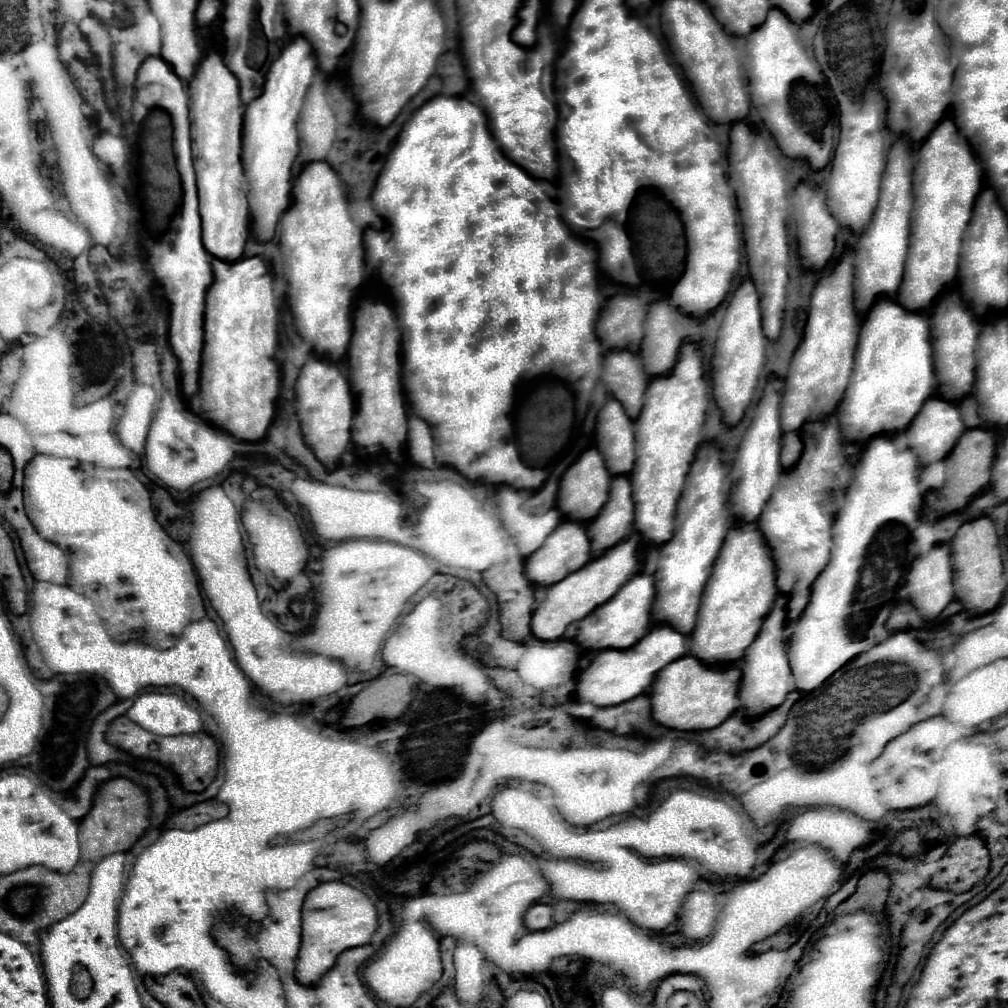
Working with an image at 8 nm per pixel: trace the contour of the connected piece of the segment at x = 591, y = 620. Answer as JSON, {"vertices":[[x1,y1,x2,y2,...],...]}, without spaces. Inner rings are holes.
{"vertices":[[639,572,635,574,609,602,597,606,589,616,581,620,581,628,575,632,575,640,585,650,601,650,601,648,631,648,649,632,653,626,653,608,655,600,655,588,653,588,653,576]]}

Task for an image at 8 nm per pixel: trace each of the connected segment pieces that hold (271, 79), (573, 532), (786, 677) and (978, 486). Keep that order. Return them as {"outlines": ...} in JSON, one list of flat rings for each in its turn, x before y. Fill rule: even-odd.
{"outlines":[[[291,36,269,66,261,96,253,98,245,110,241,162,247,180,247,200,253,216,253,230,261,242,275,236,277,220,291,204,291,164,299,152,297,120,315,68,317,58,311,44,303,36]],[[565,520,547,536,543,546,527,558,525,576,537,586,549,586,563,580,567,574,579,570,581,566,585,566,589,558,591,558,591,544,587,538,585,524,577,524,575,520]],[[779,594,769,616,765,618,761,632,757,634,757,640,745,650,743,660,739,662,739,668,743,670,741,678,741,690,739,698,745,708,747,716,761,716,769,708,777,708,777,704,783,704,785,696,793,690,793,676,785,652,785,626,787,626,787,602,789,598,785,594]],[[971,428,967,430,959,442,955,444,953,452,949,452,949,456,945,458,947,464,947,480,943,486,941,494,927,494,927,510,935,510,941,514,949,514,955,512,959,508,963,508,977,492,981,492,991,476,991,464,993,464,993,456,995,456,995,434,993,430,987,428]]]}

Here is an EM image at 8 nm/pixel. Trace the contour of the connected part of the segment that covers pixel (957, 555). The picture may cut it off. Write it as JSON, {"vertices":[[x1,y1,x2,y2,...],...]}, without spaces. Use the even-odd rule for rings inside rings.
{"vertices":[[989,516,965,522,951,538,951,562,953,562,953,586,955,598,963,602,969,614,991,612,1003,598,1003,562,997,540,995,524]]}

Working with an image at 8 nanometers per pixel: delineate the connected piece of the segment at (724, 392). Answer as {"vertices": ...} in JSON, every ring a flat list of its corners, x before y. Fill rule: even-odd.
{"vertices":[[743,278,725,310,725,316,723,316,723,322,717,334,717,342,715,342,715,354,711,360,713,396,719,408,723,410,727,424,737,424,743,418,743,412,751,402,761,364,765,362,765,346,767,346,767,338,761,328,759,296,757,296,753,280]]}

